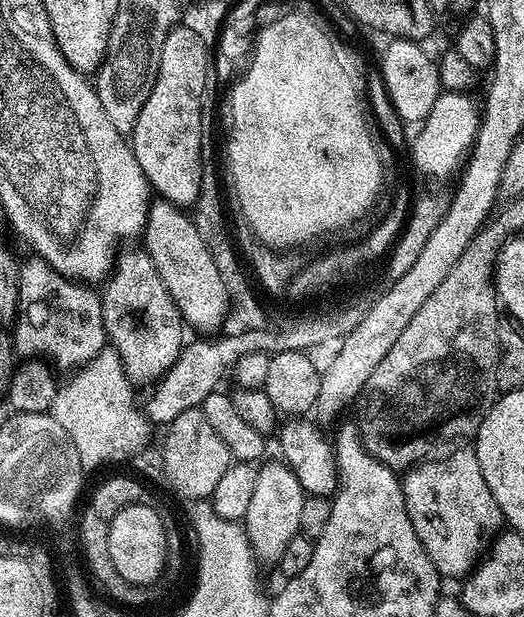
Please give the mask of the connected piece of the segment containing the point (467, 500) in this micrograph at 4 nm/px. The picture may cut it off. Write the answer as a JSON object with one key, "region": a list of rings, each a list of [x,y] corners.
{"region":[[[473,448],[454,449],[447,457],[438,457],[435,461],[426,460],[419,460],[418,464],[410,466],[401,478],[408,515],[424,551],[428,551],[439,574],[446,579],[462,579],[482,560],[490,542],[503,528],[504,518],[500,503],[496,503],[492,491],[488,491],[488,482],[480,471],[480,459],[476,459]]]}

